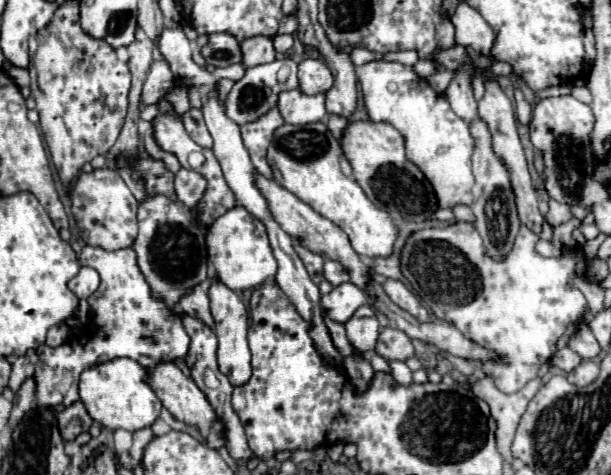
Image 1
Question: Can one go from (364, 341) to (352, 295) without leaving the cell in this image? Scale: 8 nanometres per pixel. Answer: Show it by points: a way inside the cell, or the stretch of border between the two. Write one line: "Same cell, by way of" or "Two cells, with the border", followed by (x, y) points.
Two cells, with the border (343, 323), (346, 323), (353, 315), (355, 315), (356, 310), (358, 310), (360, 306), (369, 303)

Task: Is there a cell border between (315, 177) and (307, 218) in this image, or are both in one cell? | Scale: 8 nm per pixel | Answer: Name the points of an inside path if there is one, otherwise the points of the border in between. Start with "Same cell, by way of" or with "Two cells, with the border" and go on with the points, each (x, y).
Two cells, with the border (275, 178), (284, 188), (287, 188), (292, 194), (300, 198), (302, 202), (309, 204), (318, 214), (331, 220), (338, 228), (345, 232)

